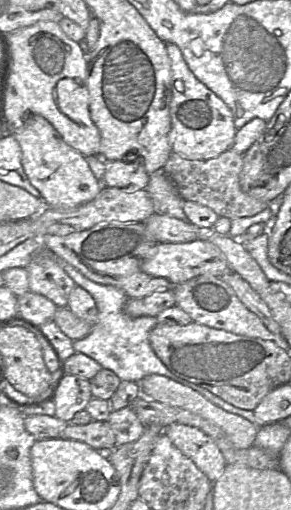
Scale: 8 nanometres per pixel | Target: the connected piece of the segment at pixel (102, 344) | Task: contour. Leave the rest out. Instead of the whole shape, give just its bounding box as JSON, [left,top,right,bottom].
[60,261,264,428]

